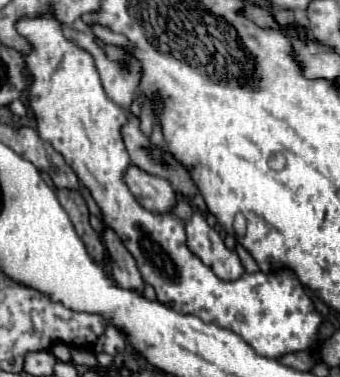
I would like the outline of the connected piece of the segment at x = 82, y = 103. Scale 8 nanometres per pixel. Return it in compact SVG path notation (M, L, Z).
M42 16L36 20L22 20L16 24L16 28L34 46L34 52L24 56L24 60L26 60L26 70L34 78L34 82L30 84L30 108L34 110L40 138L48 140L54 146L54 150L58 150L60 154L66 154L72 170L76 172L80 182L90 190L92 198L100 206L106 224L114 228L114 232L120 236L124 246L134 256L144 282L148 282L156 290L156 298L160 302L166 302L166 306L178 312L194 314L202 318L202 322L214 322L216 326L234 330L238 336L246 338L246 342L250 342L250 346L254 346L258 354L266 354L266 358L280 360L288 352L300 352L310 348L322 318L316 312L312 300L304 294L302 284L294 276L294 272L288 268L272 270L268 274L260 270L254 274L246 272L242 274L242 278L232 280L232 284L214 276L214 272L208 266L204 266L202 260L194 256L186 246L184 222L188 216L192 216L190 204L188 202L184 202L184 206L174 204L168 212L152 214L136 202L136 198L122 182L122 172L126 170L126 166L130 166L130 158L120 140L120 126L122 122L126 122L126 112L114 106L114 102L110 102L110 98L104 94L102 82L98 78L98 72L90 54L74 46L70 40L66 40L62 36L60 24L50 16Z

